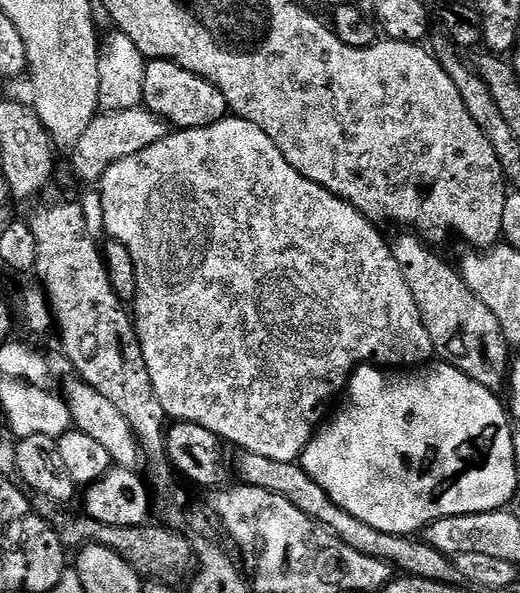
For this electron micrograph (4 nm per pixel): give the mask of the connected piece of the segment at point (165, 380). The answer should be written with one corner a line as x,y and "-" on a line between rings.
228,115
222,121
206,125
200,129
181,129
168,132
167,137
161,139
161,143
153,143
153,147
145,147
145,151
137,151
137,155
129,155
129,159
121,159
117,163
113,163
109,167
109,171
105,171
105,175
101,178
97,192
101,195
101,203
105,207
106,236
108,238
111,236
113,240
120,241
127,248
127,253
131,256
132,263
135,264
135,309
133,305
135,333
139,336
141,351
145,355
145,367
149,367
149,379
153,379
153,391
157,391
157,399
161,399
161,407
165,407
168,418
174,419
176,422
199,424
222,438
224,442
230,443
232,441
233,444
240,445
238,448
246,453
265,455
265,459
277,459
281,463
298,462
311,438
324,424
325,416
323,417
323,412
326,411
327,404
335,396
338,398
346,390
348,379
360,365
374,363
380,367
418,367
428,364
435,357
433,339
429,339
429,331
425,331
425,323
417,311
413,291
409,291
409,283
405,283
403,273
393,259
390,244
386,240
383,242
382,235
375,230
378,228
366,217
362,217
350,203
342,201
340,197
333,196
329,190
313,183
308,177
302,177
287,162
285,155
281,155
281,151
277,151
273,139
269,139
269,135
265,135
265,131
261,131
261,127
243,120
242,117

